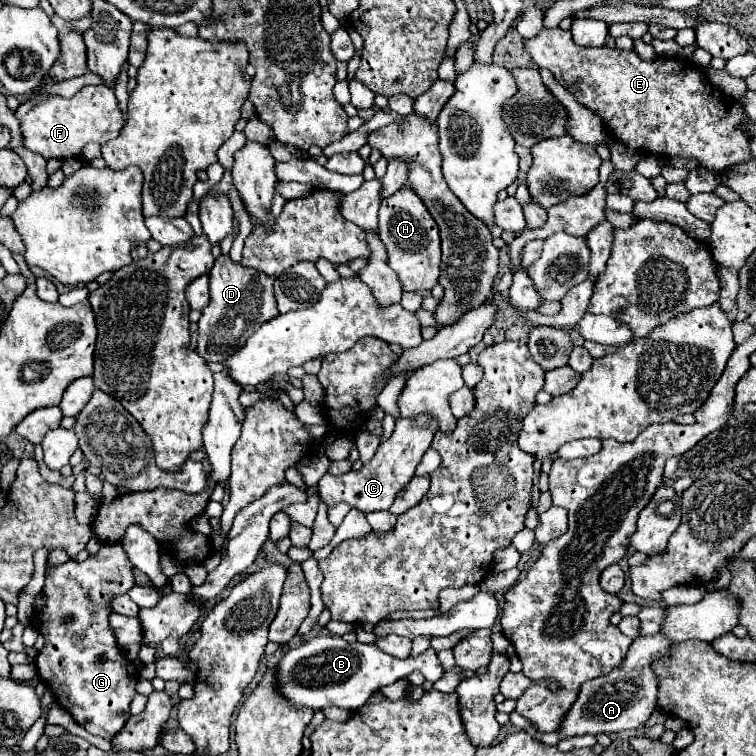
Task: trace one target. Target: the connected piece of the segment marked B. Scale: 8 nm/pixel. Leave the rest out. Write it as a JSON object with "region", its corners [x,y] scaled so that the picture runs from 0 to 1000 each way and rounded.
{"region":[[[426,839],[373,868],[373,873],[365,878],[365,910],[368,918],[389,939],[429,939],[437,934],[447,934],[468,942],[479,937],[495,915],[529,897],[537,897],[545,886],[556,886],[569,902],[577,902],[587,894],[587,884],[577,870],[577,862],[569,857],[553,870],[526,873],[516,865],[508,865],[495,852],[460,852],[450,841]]]}

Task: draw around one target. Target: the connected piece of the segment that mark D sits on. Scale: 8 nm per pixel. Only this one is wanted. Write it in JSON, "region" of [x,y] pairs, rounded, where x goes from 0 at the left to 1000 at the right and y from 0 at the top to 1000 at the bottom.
{"region":[[[291,336],[278,360],[278,402],[270,407],[262,426],[262,468],[272,479],[299,479],[325,452],[325,442],[333,442],[339,431],[368,418],[360,392],[362,365],[339,354],[325,354],[310,347],[302,336]]]}

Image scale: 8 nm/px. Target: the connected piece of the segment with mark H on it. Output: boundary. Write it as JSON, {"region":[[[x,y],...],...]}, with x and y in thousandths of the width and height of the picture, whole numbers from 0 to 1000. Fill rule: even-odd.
{"region":[[[534,249],[519,262],[508,265],[503,272],[503,317],[513,331],[513,349],[526,362],[534,386],[561,386],[571,384],[579,376],[582,365],[582,312],[579,299],[566,283],[561,267],[542,251]]]}

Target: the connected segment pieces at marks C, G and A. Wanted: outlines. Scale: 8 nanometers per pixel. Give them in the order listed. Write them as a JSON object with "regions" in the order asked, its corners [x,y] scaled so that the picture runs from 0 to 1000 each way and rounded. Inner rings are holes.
{"regions":[[[[556,548],[550,553],[529,553],[524,556],[524,566],[513,582],[508,582],[489,611],[479,616],[479,622],[458,624],[452,630],[429,627],[421,638],[421,653],[426,661],[439,669],[444,664],[458,664],[466,672],[479,675],[481,680],[497,675],[513,675],[521,664],[521,656],[545,635],[553,611],[561,598],[569,593],[574,574],[579,571],[579,558],[571,548]]],[[[135,722],[130,733],[111,743],[90,741],[79,749],[61,749],[58,799],[42,817],[42,828],[61,847],[48,868],[53,899],[106,960],[138,979],[148,979],[169,955],[172,929],[185,897],[183,881],[164,868],[146,831],[148,791],[167,786],[175,775],[175,746],[164,725]]],[[[876,836],[841,844],[836,854],[831,857],[831,865],[825,868],[823,878],[815,886],[783,902],[775,902],[770,907],[765,926],[759,929],[751,950],[746,950],[746,966],[741,968],[741,976],[770,974],[770,971],[788,974],[796,968],[810,971],[810,968],[823,968],[823,966],[852,960],[870,934],[868,918],[870,918],[873,894],[865,889],[862,878],[870,876],[873,870],[884,870],[889,854],[892,849]]]]}

